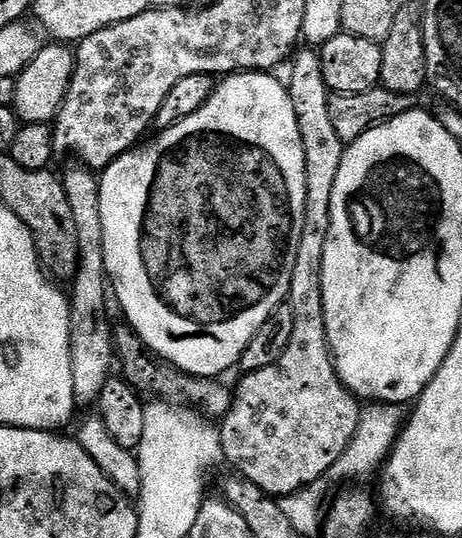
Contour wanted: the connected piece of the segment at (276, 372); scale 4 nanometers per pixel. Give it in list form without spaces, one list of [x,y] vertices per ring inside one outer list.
[[[302,49],[294,52],[293,58],[290,60],[289,68],[291,67],[291,76],[285,79],[285,86],[289,97],[293,101],[293,113],[297,113],[297,125],[301,129],[301,145],[305,149],[305,217],[303,218],[303,228],[299,231],[299,244],[297,245],[297,257],[293,265],[293,273],[291,274],[291,293],[289,302],[291,304],[291,312],[295,320],[293,321],[293,337],[289,337],[289,345],[285,349],[285,353],[281,353],[279,360],[273,365],[269,365],[260,371],[248,371],[242,376],[243,380],[239,384],[234,385],[233,394],[231,397],[231,407],[228,408],[226,415],[222,416],[221,426],[219,427],[219,436],[221,437],[221,445],[223,446],[224,460],[229,464],[232,463],[236,467],[238,474],[242,478],[253,481],[253,485],[257,485],[257,489],[265,489],[265,493],[276,497],[286,497],[292,495],[297,489],[301,489],[305,485],[309,485],[313,481],[324,478],[330,472],[331,466],[341,457],[341,453],[345,453],[345,449],[349,445],[349,441],[353,439],[353,433],[357,431],[359,424],[359,412],[361,410],[360,400],[351,392],[346,385],[340,381],[339,374],[335,372],[335,365],[331,362],[331,351],[327,348],[327,334],[323,328],[323,287],[319,284],[319,269],[323,262],[323,250],[325,249],[325,241],[327,240],[327,230],[331,224],[331,198],[333,197],[333,181],[337,181],[337,169],[341,169],[341,161],[343,160],[343,152],[345,145],[341,141],[341,137],[337,137],[337,132],[333,129],[333,121],[329,118],[329,97],[332,92],[327,90],[325,85],[325,73],[321,73],[321,57],[318,50]]]

